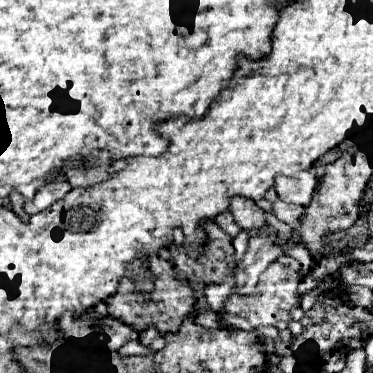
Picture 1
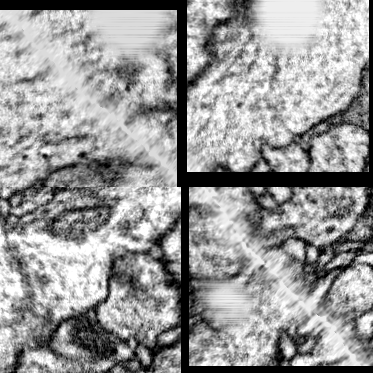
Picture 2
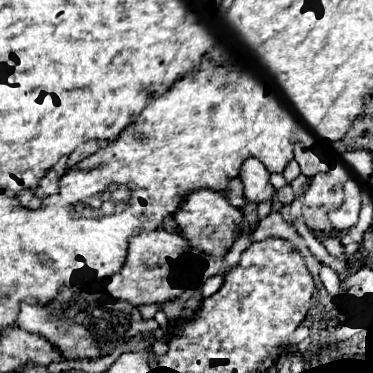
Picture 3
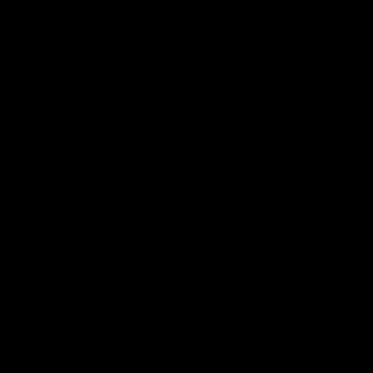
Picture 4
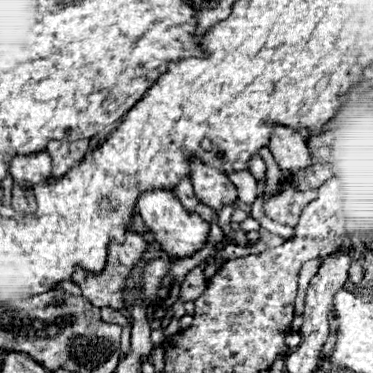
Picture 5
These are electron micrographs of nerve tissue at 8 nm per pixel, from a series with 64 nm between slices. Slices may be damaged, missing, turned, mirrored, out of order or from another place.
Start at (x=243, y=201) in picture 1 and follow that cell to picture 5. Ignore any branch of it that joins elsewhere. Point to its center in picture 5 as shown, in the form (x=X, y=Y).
(x=214, y=188)

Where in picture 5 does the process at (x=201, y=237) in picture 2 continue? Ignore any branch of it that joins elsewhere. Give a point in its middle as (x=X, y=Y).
(x=180, y=233)

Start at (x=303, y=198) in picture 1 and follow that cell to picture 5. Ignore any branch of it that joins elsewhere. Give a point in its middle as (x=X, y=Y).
(x=290, y=150)

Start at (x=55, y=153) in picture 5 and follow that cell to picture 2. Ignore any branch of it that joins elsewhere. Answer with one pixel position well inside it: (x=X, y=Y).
(x=70, y=182)

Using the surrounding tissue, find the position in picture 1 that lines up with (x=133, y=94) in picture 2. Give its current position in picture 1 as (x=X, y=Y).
(x=150, y=91)

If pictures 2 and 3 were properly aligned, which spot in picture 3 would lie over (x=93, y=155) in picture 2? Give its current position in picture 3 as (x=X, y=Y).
(x=106, y=134)

